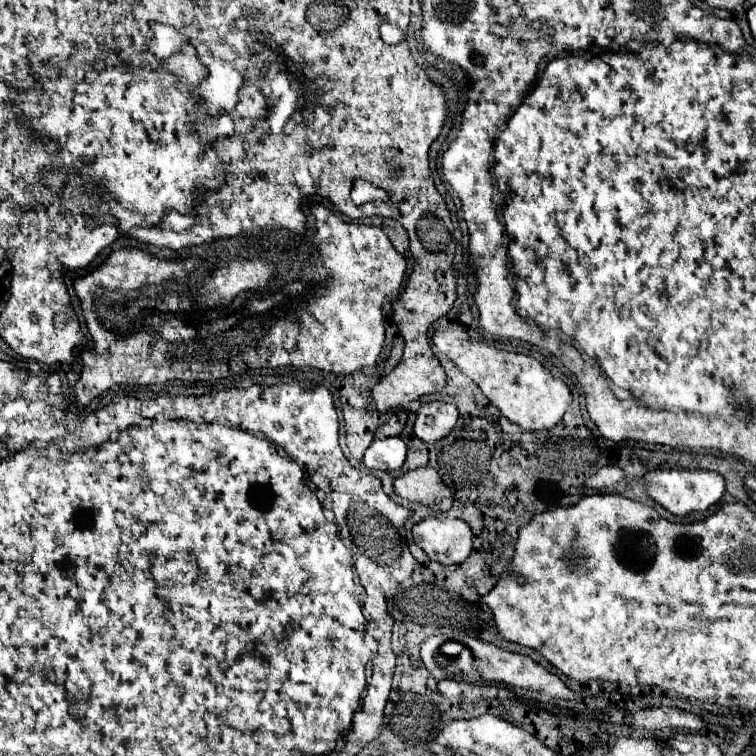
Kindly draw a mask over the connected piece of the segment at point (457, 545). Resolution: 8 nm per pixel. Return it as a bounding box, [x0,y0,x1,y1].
[413,519,471,563]

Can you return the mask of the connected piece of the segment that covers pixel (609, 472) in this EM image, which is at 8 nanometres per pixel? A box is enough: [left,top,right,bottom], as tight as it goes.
[584,465,625,489]

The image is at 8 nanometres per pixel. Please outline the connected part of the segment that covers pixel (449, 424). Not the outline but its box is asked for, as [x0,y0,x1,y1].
[415,401,459,441]

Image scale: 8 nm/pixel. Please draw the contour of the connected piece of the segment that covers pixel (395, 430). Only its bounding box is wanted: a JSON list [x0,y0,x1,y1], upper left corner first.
[375,411,407,439]

